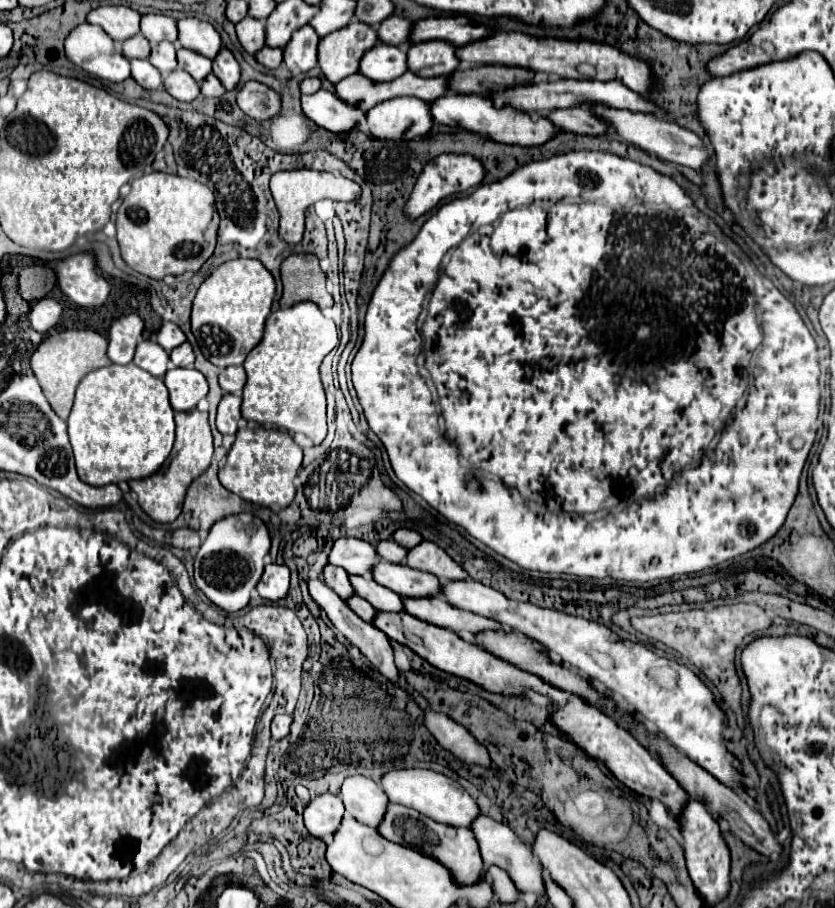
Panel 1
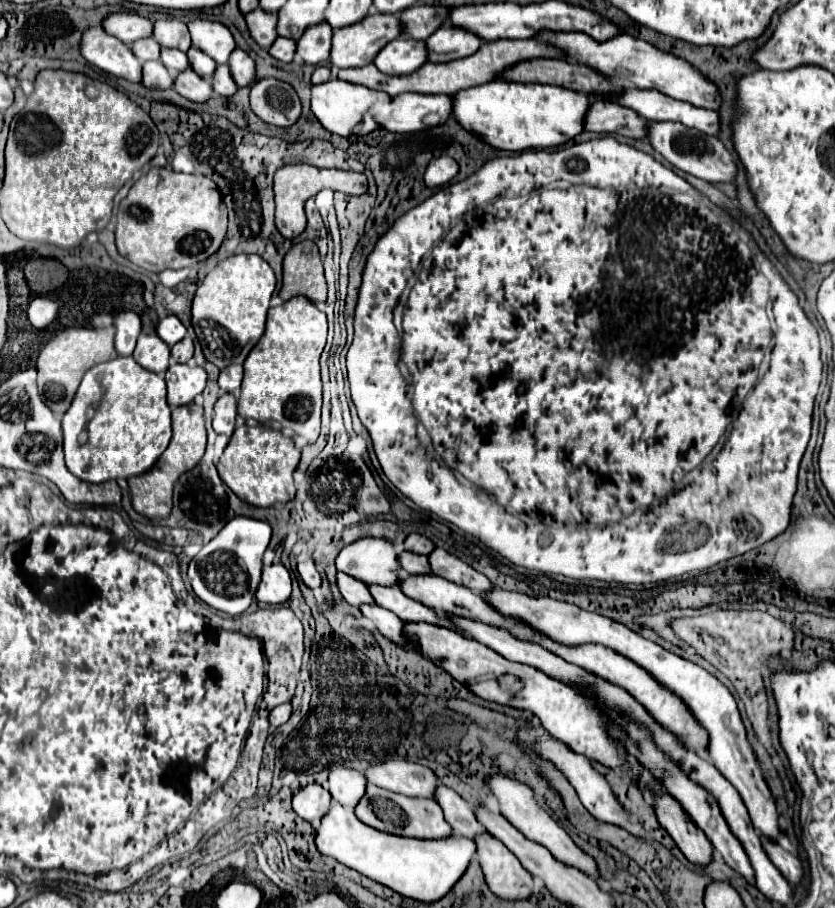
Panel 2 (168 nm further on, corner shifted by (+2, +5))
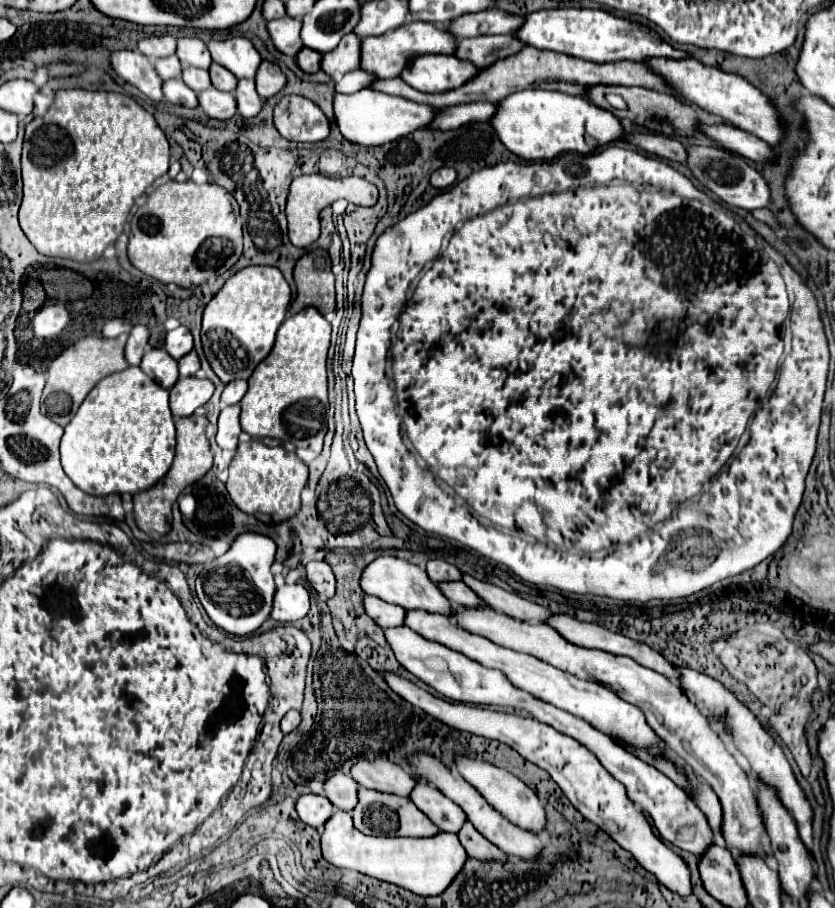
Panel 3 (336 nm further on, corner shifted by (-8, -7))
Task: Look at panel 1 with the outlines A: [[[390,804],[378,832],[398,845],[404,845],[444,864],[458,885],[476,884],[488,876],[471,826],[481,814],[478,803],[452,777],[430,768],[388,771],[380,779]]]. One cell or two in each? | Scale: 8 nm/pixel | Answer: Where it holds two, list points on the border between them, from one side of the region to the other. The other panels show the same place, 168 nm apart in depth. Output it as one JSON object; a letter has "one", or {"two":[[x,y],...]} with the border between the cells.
{"A":{"two":[[390,804],[403,804],[437,822],[462,826],[470,830]]}}

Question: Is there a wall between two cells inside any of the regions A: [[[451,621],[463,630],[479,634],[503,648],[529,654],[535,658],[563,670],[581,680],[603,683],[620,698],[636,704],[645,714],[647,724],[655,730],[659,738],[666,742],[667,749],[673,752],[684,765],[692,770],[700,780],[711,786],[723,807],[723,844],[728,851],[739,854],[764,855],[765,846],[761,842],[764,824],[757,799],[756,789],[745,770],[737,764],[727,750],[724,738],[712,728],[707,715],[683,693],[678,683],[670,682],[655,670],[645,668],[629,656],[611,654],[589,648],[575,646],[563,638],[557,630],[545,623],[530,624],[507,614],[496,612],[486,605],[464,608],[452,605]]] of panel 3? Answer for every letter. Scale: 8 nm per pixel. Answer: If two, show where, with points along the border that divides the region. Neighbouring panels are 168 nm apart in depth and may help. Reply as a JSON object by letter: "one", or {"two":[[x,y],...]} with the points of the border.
{"A":"one"}

